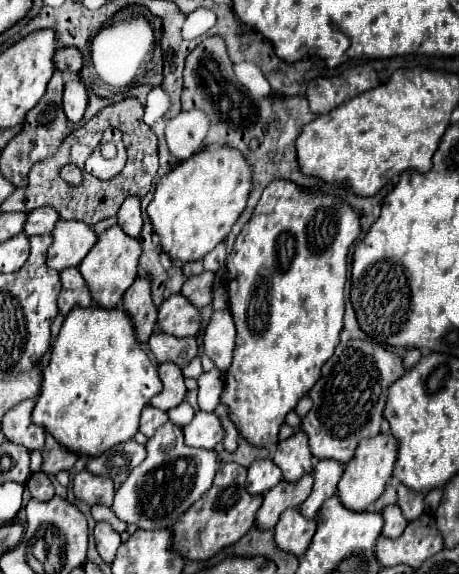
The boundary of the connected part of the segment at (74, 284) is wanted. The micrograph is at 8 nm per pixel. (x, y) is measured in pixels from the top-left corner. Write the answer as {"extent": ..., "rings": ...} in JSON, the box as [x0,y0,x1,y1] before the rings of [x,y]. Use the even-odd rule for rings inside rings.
{"extent":[58,268,92,316],"rings":[[[68,268],[60,272],[62,278],[62,292],[58,296],[58,310],[66,316],[76,304],[78,306],[90,306],[92,294],[88,290],[88,284],[84,282],[78,268]]]}

